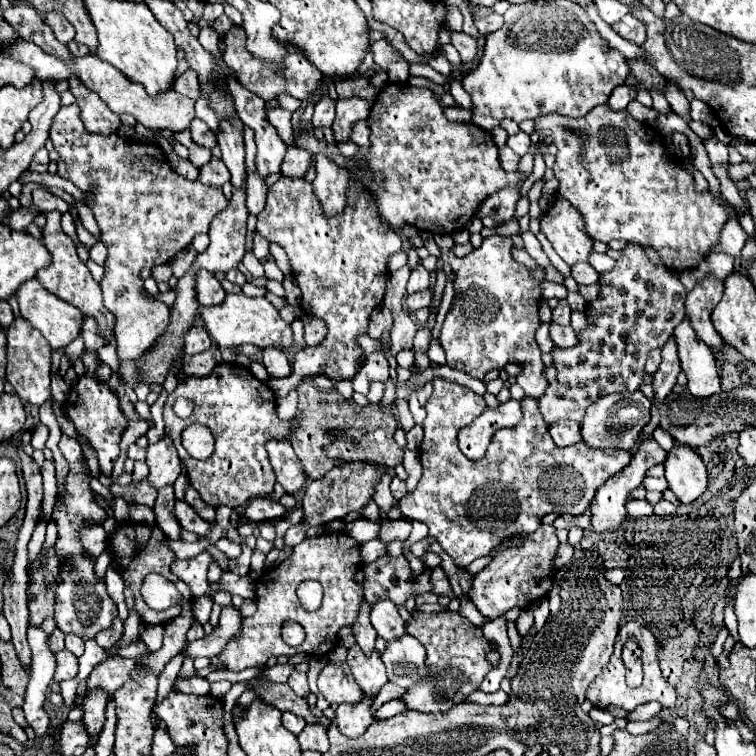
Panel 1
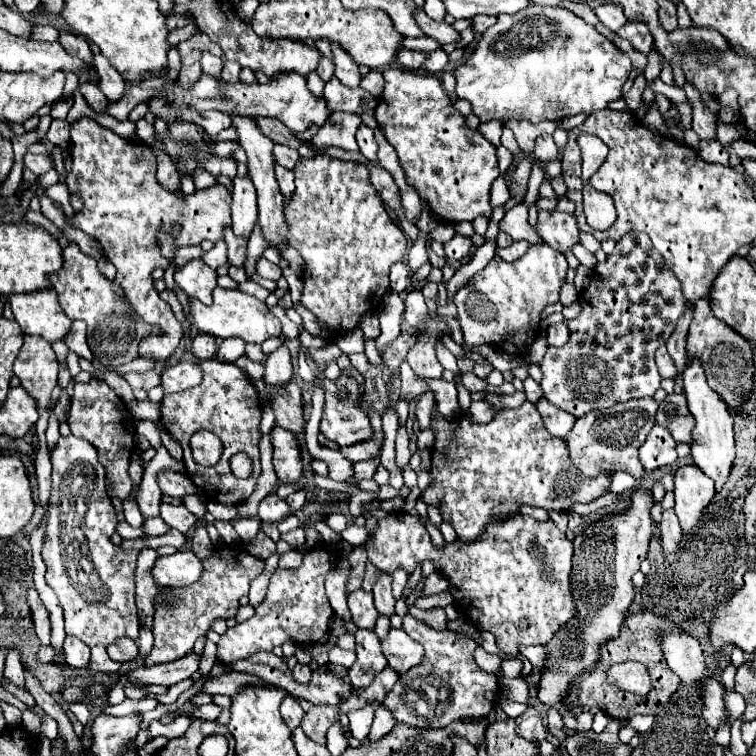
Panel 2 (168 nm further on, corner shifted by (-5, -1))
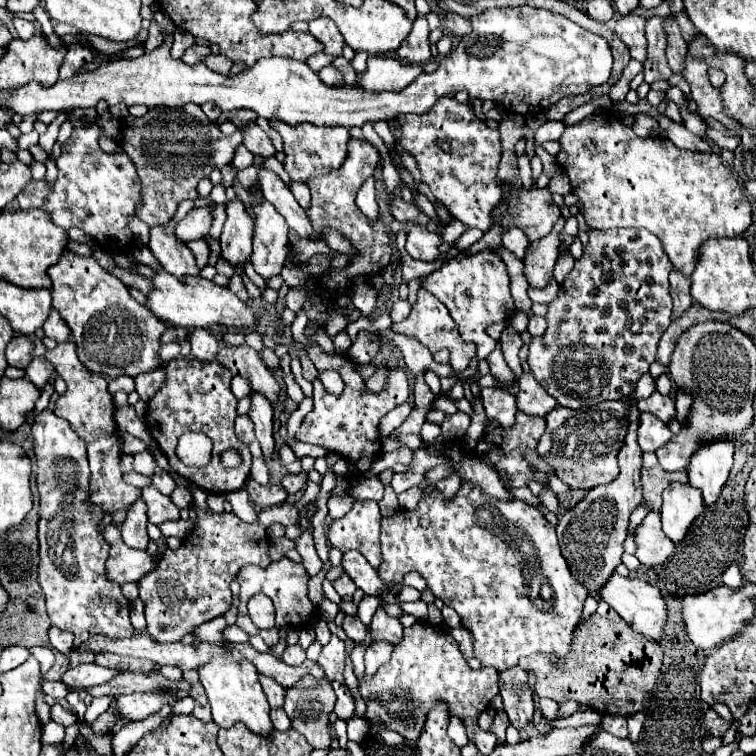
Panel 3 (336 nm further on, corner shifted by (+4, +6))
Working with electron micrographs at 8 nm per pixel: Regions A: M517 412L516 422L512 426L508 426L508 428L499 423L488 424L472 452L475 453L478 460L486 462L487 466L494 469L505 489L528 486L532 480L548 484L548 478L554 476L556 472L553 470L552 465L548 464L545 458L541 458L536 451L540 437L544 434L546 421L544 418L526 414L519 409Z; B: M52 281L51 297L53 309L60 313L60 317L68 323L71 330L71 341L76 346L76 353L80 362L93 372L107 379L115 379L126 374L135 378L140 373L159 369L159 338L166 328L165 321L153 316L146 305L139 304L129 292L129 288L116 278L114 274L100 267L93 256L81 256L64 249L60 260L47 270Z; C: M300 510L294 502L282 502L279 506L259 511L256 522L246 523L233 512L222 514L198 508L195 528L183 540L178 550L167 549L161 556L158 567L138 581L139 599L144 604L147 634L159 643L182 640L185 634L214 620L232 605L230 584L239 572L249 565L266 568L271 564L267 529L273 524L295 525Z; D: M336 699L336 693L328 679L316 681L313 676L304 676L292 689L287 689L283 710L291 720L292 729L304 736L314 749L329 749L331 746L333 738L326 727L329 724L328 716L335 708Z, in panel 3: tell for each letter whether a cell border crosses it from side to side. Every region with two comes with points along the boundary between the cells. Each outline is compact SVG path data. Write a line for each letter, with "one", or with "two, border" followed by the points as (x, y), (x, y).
A: one
B: one
C: one
D: one

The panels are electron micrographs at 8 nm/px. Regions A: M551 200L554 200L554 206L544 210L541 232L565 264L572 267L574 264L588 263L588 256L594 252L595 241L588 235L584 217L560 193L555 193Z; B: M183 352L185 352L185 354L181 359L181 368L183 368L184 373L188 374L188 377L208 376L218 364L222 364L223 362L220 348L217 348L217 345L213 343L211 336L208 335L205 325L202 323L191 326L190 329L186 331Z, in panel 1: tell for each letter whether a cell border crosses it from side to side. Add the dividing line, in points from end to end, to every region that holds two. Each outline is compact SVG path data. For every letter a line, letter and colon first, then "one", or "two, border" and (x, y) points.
A: one
B: two, border (214, 344), (195, 354), (185, 353)

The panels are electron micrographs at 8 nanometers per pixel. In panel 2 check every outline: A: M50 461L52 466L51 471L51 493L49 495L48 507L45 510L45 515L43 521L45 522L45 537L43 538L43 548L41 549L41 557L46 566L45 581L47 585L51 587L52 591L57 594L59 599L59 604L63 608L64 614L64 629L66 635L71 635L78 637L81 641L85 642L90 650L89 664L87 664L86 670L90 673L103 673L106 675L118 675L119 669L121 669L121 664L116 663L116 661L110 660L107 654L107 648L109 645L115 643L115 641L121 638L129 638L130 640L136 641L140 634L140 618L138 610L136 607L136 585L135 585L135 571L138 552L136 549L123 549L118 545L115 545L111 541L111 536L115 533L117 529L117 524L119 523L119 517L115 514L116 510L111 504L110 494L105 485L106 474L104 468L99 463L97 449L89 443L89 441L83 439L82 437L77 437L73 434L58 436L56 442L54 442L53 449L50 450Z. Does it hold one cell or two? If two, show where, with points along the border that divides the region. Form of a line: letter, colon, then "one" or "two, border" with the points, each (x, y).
A: one

